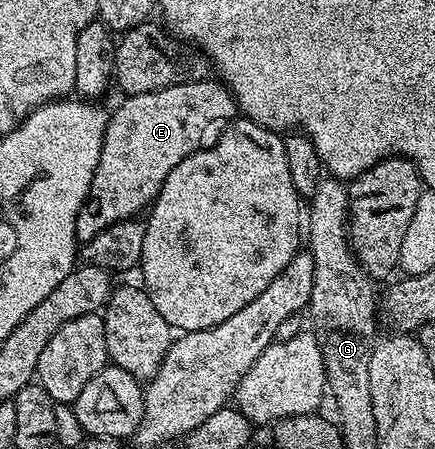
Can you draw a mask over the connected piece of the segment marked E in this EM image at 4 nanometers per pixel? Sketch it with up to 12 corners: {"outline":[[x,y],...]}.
{"outline":[[213,78],[109,112],[76,217],[87,243],[158,198],[168,173],[239,114]]}

